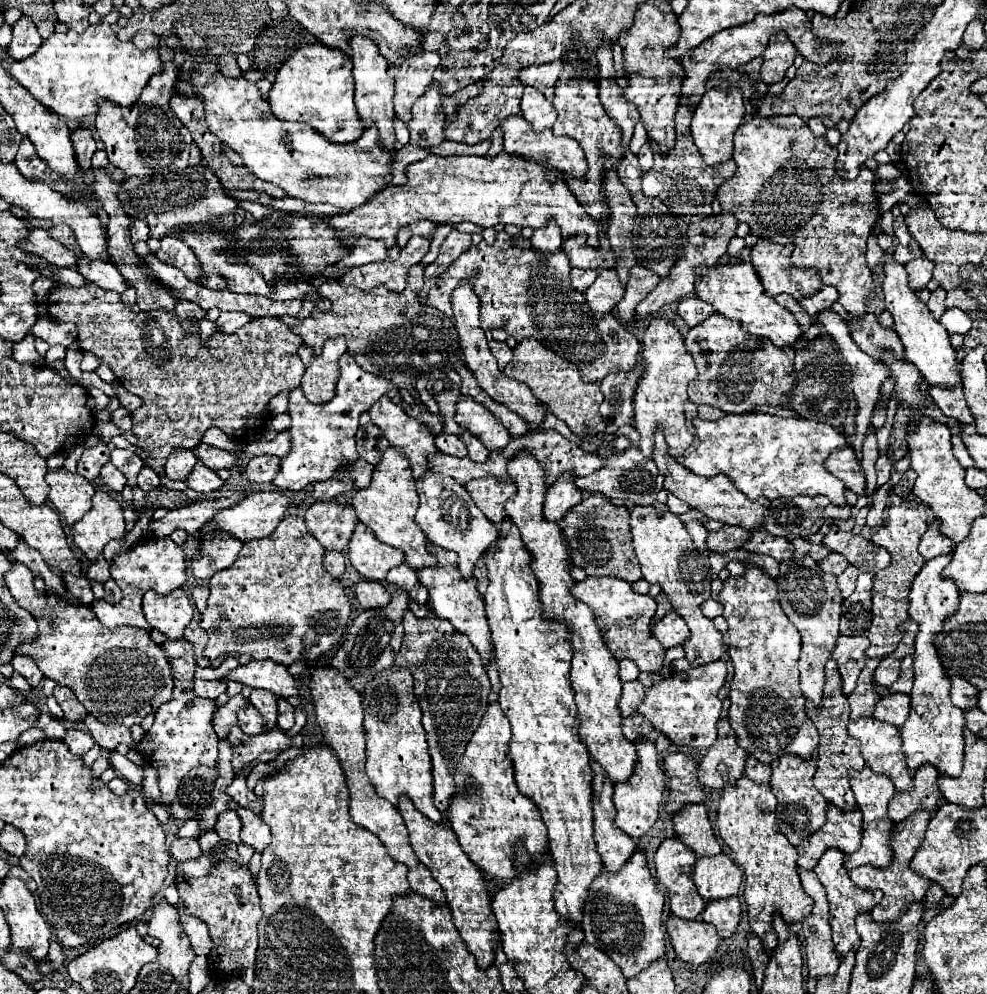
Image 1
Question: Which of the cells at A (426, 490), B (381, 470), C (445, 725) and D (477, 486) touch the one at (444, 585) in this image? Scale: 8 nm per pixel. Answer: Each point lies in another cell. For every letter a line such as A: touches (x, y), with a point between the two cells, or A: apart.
A: touches (456, 559)
B: touches (436, 558)
C: touches (458, 632)
D: apart

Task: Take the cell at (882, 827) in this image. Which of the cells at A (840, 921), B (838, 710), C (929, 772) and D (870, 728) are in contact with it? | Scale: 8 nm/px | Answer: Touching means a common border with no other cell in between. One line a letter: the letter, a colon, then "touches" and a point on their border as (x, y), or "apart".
A: touches (844, 864)
B: touches (850, 785)
C: touches (887, 809)
D: touches (882, 774)

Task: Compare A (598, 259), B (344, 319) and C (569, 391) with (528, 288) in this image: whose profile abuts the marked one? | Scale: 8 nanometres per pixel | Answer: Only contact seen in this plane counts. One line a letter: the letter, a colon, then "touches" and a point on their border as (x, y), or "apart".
A: touches (568, 258)
B: touches (438, 309)
C: touches (560, 356)

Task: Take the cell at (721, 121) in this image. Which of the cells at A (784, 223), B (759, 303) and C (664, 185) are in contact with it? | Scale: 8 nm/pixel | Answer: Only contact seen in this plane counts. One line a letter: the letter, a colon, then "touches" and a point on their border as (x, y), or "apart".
A: touches (733, 140)
B: apart
C: touches (697, 148)

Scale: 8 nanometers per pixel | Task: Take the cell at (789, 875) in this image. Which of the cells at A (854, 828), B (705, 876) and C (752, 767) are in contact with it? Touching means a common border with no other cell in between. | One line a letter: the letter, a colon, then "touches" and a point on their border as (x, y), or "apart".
A: touches (797, 856)
B: touches (739, 868)
C: touches (755, 781)

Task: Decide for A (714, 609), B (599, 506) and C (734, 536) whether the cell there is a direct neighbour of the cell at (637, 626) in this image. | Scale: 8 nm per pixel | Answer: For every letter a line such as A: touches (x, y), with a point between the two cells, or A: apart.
A: apart
B: touches (611, 576)
C: apart

